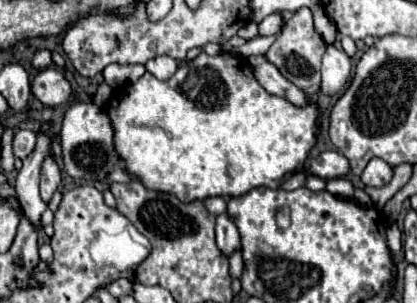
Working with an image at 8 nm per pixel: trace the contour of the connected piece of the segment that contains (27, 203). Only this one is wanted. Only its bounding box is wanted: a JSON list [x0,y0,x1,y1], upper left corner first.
[16,121,52,229]

